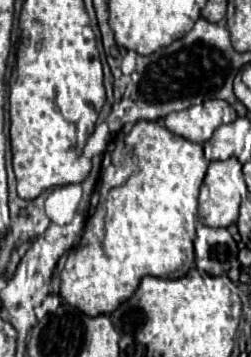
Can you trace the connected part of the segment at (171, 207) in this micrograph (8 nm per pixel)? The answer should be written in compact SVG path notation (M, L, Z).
M137 122L133 130L115 146L111 164L101 176L101 200L97 210L91 216L79 246L69 252L61 272L61 298L91 316L111 314L119 304L135 294L143 276L181 278L187 274L195 260L193 240L199 220L199 186L203 182L205 170L207 162L203 158L201 144L171 134L159 122Z

